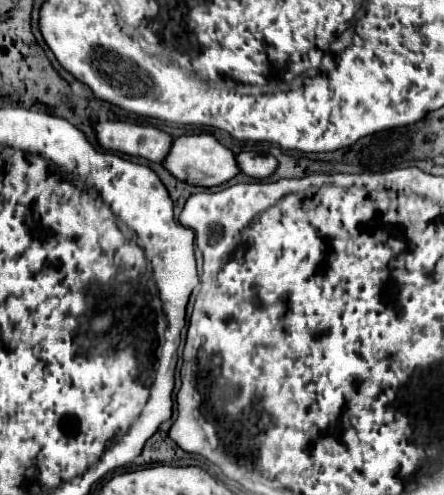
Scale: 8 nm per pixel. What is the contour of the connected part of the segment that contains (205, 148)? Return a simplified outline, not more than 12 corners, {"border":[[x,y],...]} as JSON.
{"border":[[210,133],[172,139],[162,165],[186,181],[194,167],[200,187],[238,175],[234,153]]}

